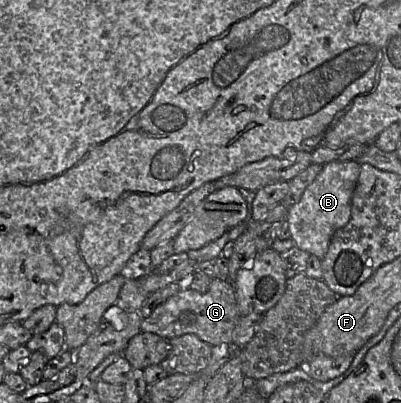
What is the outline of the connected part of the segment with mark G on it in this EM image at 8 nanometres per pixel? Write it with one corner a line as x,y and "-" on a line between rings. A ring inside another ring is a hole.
212,278
206,292
199,293
183,285
164,303
155,308
141,322
141,331
172,339
185,334
194,334
212,348
232,346
232,333
240,317
233,283
229,280

